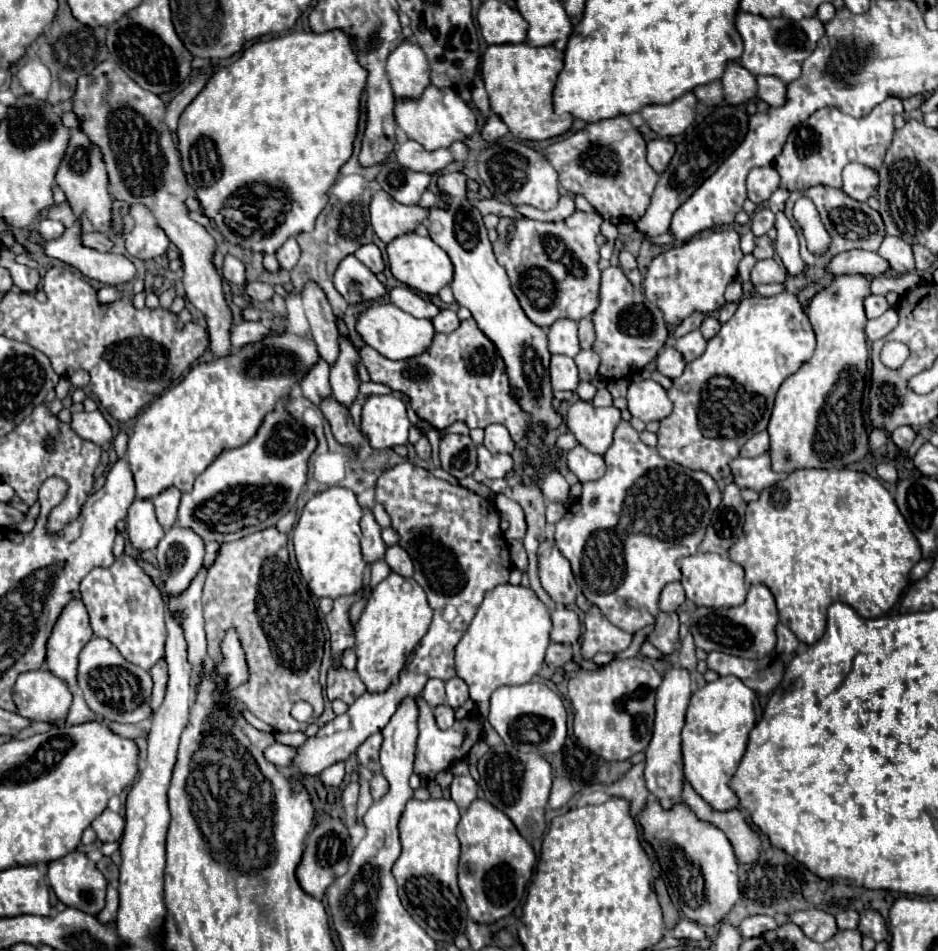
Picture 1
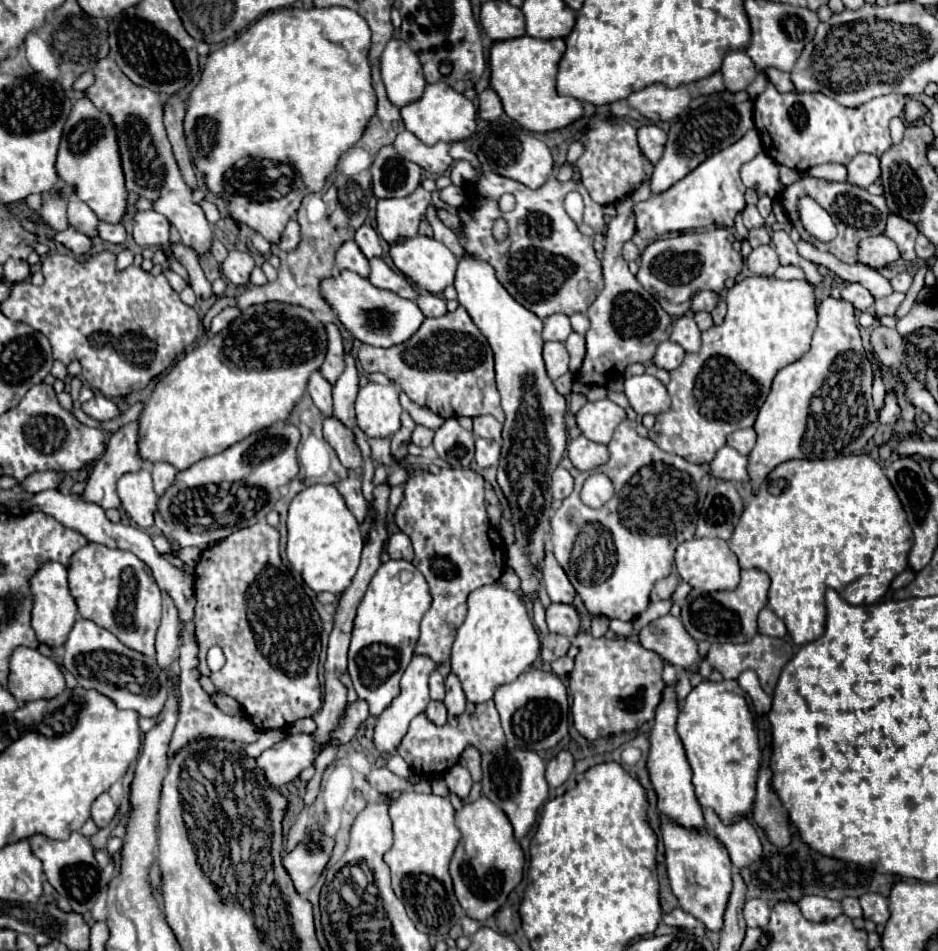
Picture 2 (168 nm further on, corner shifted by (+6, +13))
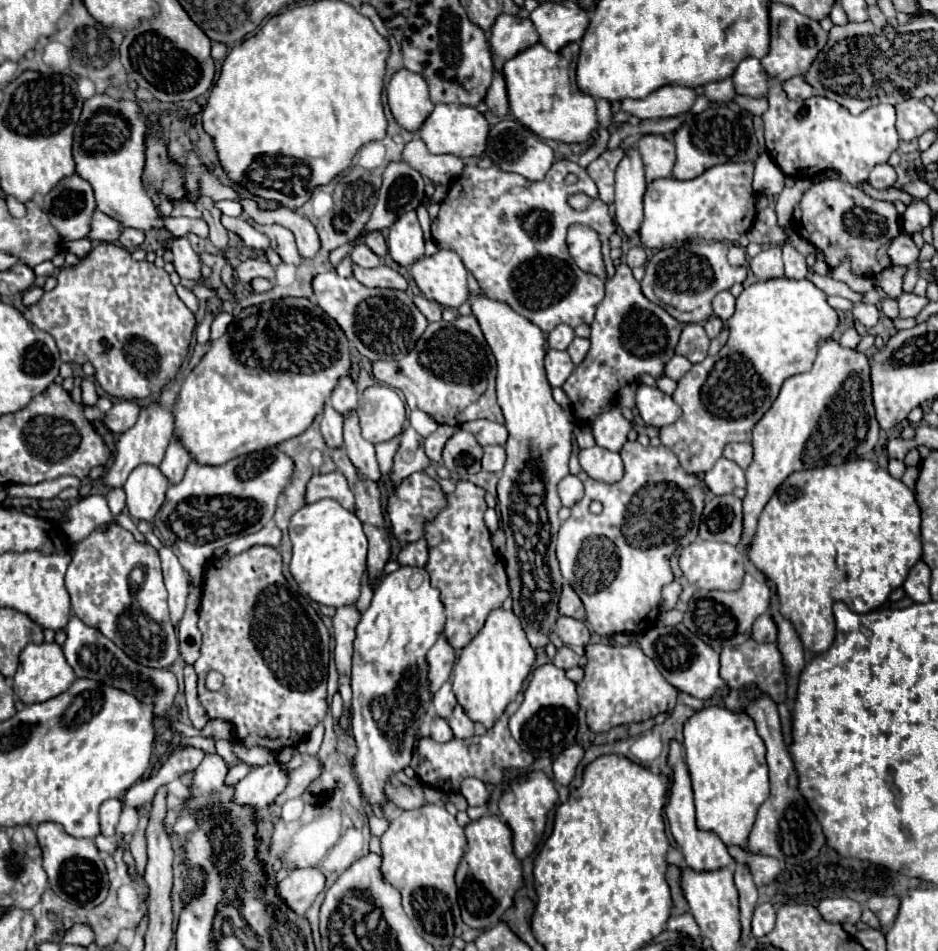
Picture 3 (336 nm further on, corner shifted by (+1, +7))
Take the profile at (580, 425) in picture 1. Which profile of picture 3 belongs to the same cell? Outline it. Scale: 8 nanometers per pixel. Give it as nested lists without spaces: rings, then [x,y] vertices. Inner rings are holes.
[[[604,411],[592,421],[592,435],[596,439],[596,445],[608,449],[608,451],[620,451],[632,423],[618,411]]]

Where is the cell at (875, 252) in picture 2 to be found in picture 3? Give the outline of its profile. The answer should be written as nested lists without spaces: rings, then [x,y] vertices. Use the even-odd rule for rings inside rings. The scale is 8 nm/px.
[[[898,235],[888,247],[888,257],[890,257],[892,265],[908,267],[918,259],[918,253],[920,251],[916,249],[914,241],[910,237],[906,237],[906,235]]]

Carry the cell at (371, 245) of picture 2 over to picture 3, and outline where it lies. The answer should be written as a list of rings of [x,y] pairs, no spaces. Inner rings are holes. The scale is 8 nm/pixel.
[[[372,231],[372,233],[368,233],[364,243],[366,243],[378,257],[386,257],[388,247],[386,247],[386,241],[384,241],[384,237],[382,237],[380,231]]]

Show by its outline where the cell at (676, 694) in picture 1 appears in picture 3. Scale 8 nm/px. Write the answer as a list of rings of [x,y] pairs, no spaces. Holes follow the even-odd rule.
[[[672,739],[670,745],[668,745],[668,765],[672,769],[672,787],[670,787],[670,801],[666,805],[666,817],[668,817],[668,823],[670,823],[670,831],[672,831],[676,843],[680,845],[680,849],[684,853],[686,865],[696,869],[696,871],[706,871],[706,869],[710,871],[710,869],[728,867],[734,861],[728,855],[728,849],[720,841],[720,837],[712,831],[698,829],[698,825],[696,825],[696,811],[694,811],[694,799],[692,799],[692,781],[690,781],[688,765],[684,761],[682,745],[676,739]]]

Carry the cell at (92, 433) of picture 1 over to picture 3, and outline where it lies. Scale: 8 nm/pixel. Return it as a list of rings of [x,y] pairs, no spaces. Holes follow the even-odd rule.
[[[116,401],[110,413],[106,413],[102,421],[114,435],[120,435],[136,423],[138,413],[140,413],[140,407],[134,401]]]

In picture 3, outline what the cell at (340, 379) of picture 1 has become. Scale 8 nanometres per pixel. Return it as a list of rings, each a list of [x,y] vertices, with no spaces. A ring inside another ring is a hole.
[[[356,409],[348,411],[346,417],[344,417],[344,447],[346,447],[346,453],[348,453],[350,461],[358,467],[360,477],[366,477],[366,479],[372,479],[372,481],[380,481],[382,475],[378,471],[374,445],[360,435]]]

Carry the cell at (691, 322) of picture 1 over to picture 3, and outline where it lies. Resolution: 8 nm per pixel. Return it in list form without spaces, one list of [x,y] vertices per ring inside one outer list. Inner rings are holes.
[[[720,291],[712,301],[714,315],[720,317],[722,321],[728,321],[734,315],[734,301],[736,301],[734,297],[730,299],[730,291]]]

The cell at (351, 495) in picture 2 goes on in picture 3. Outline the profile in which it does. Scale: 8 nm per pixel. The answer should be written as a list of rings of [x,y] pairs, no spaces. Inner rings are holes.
[[[340,471],[328,473],[328,475],[314,475],[308,483],[308,491],[306,491],[306,503],[314,503],[320,499],[338,499],[338,503],[348,509],[348,511],[356,511],[354,505],[354,493],[346,481],[346,477]]]

